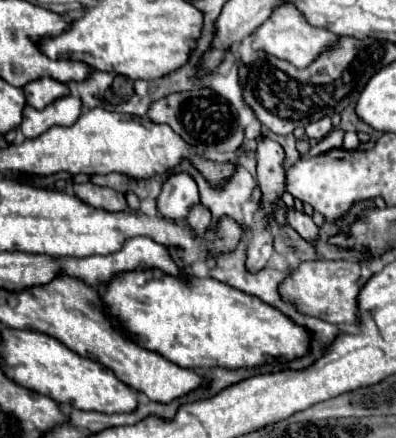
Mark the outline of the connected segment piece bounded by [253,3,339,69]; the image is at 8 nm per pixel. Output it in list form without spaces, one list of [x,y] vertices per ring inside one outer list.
[[[283,3],[257,29],[253,49],[263,49],[269,55],[275,55],[283,61],[289,61],[297,69],[305,69],[307,65],[311,65],[311,61],[315,61],[315,57],[319,57],[319,53],[323,53],[323,49],[333,49],[337,43],[339,43],[339,37],[335,33],[331,33],[329,29],[315,27],[315,25],[307,23],[307,19],[299,13],[299,9],[295,9],[295,5]]]

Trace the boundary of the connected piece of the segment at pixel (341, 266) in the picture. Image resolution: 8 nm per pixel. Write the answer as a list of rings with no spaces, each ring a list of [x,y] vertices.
[[[305,261],[301,263],[291,277],[287,277],[279,291],[291,301],[301,313],[319,317],[335,325],[357,325],[359,323],[359,289],[371,279],[369,265],[365,261]]]

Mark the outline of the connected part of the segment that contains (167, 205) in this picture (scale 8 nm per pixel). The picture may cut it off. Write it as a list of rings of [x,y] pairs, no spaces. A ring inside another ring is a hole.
[[[181,173],[181,175],[171,175],[161,189],[161,195],[157,197],[157,211],[161,217],[179,221],[189,215],[189,211],[199,203],[199,193],[197,193],[197,183]]]

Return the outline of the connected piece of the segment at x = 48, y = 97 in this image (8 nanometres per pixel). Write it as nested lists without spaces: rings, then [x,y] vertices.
[[[37,79],[31,81],[23,87],[27,105],[35,107],[35,109],[43,109],[45,105],[49,105],[51,101],[55,101],[57,97],[63,97],[69,93],[69,87],[63,83],[57,83],[53,79]]]

